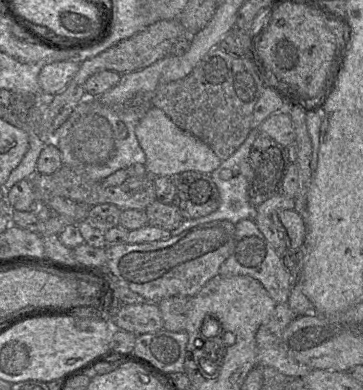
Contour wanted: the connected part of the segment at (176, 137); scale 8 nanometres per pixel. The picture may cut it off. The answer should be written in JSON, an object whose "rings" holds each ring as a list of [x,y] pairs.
{"rings":[[[152,106],[138,123],[137,140],[146,155],[146,169],[152,177],[177,176],[186,171],[211,174],[221,160],[203,141],[180,129],[161,109]]]}

